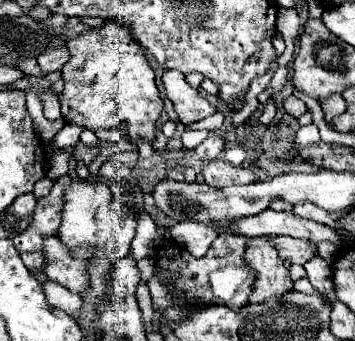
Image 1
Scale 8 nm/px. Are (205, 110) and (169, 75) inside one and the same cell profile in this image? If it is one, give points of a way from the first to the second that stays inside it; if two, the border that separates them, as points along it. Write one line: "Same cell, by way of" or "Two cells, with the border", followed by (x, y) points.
Same cell, by way of (189, 99)

